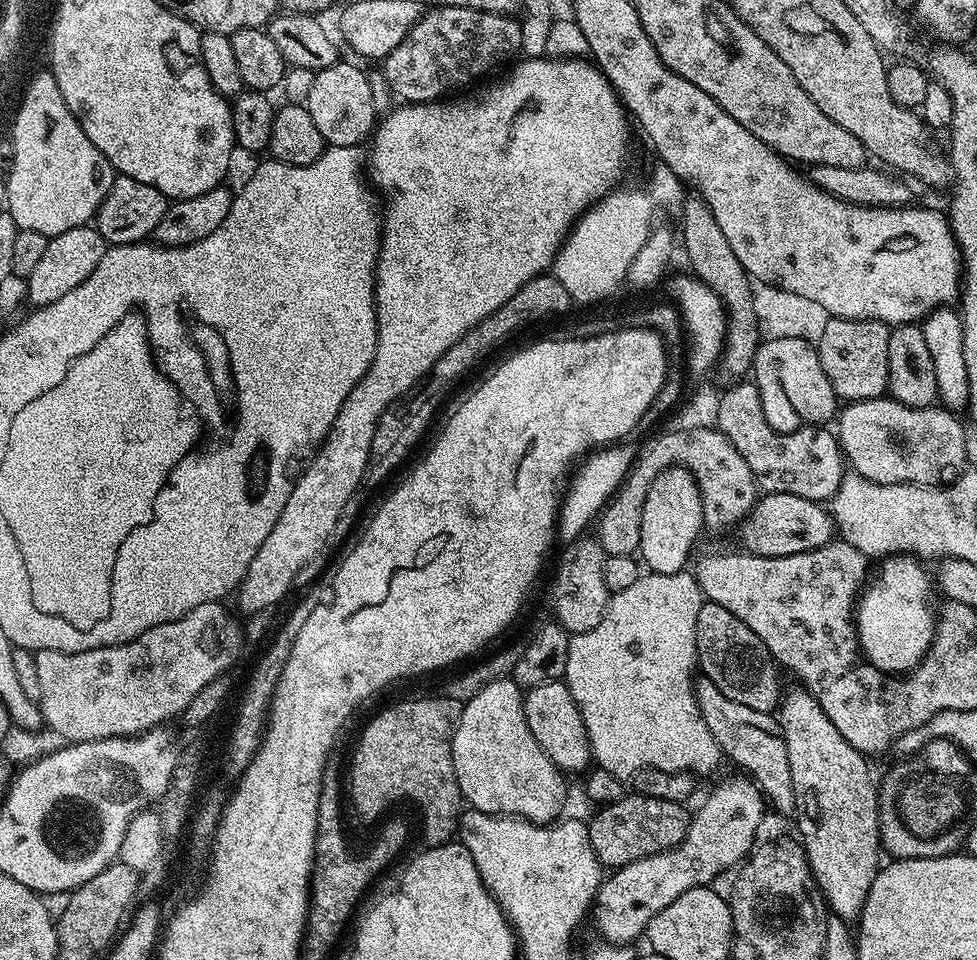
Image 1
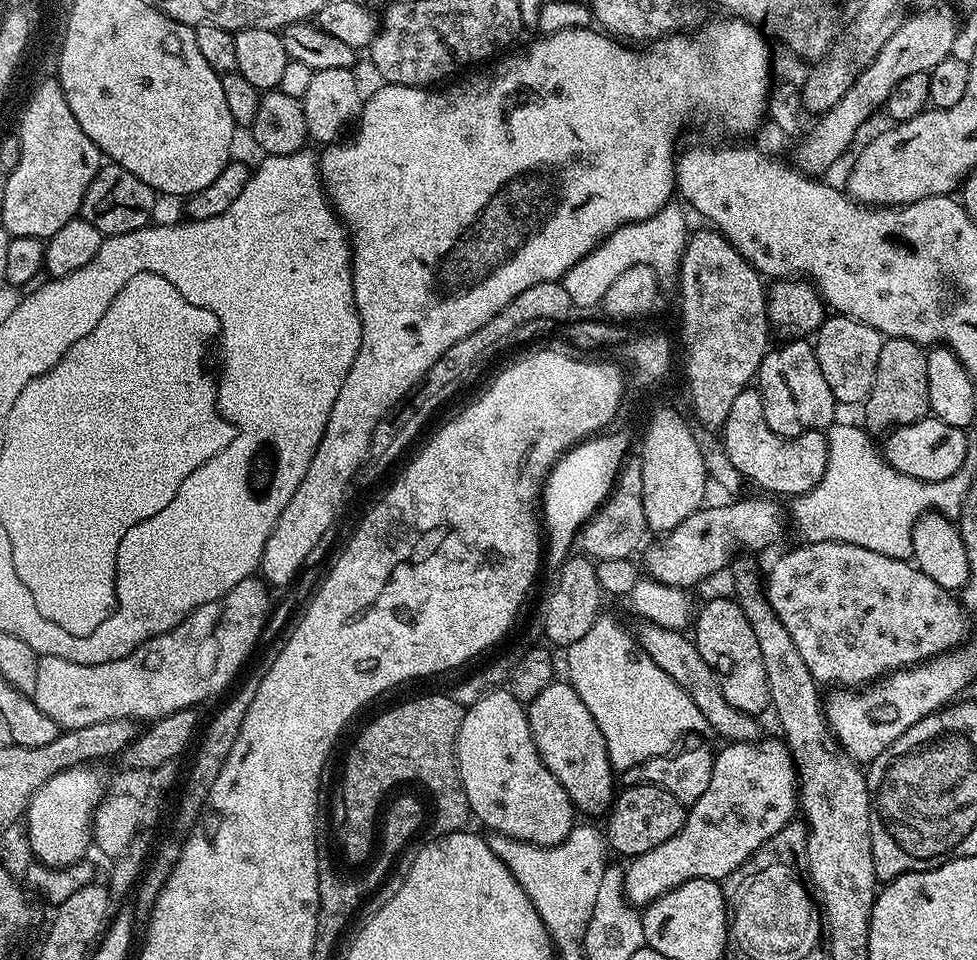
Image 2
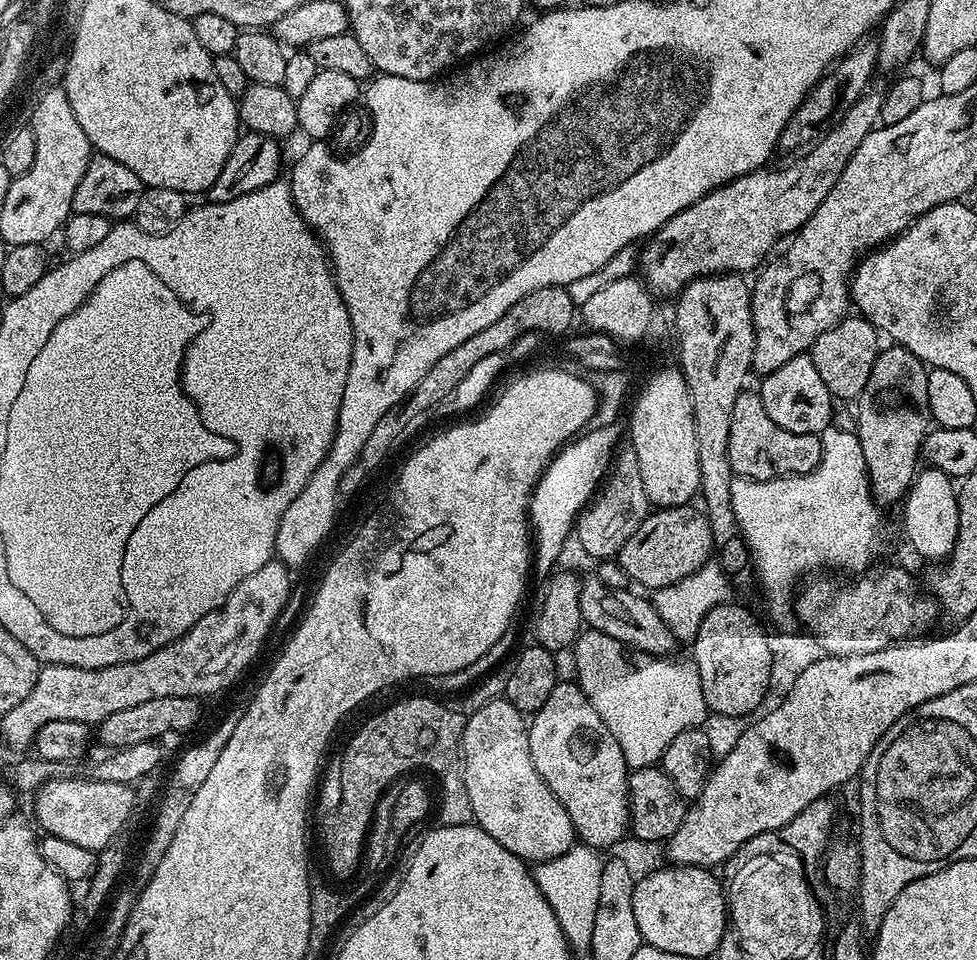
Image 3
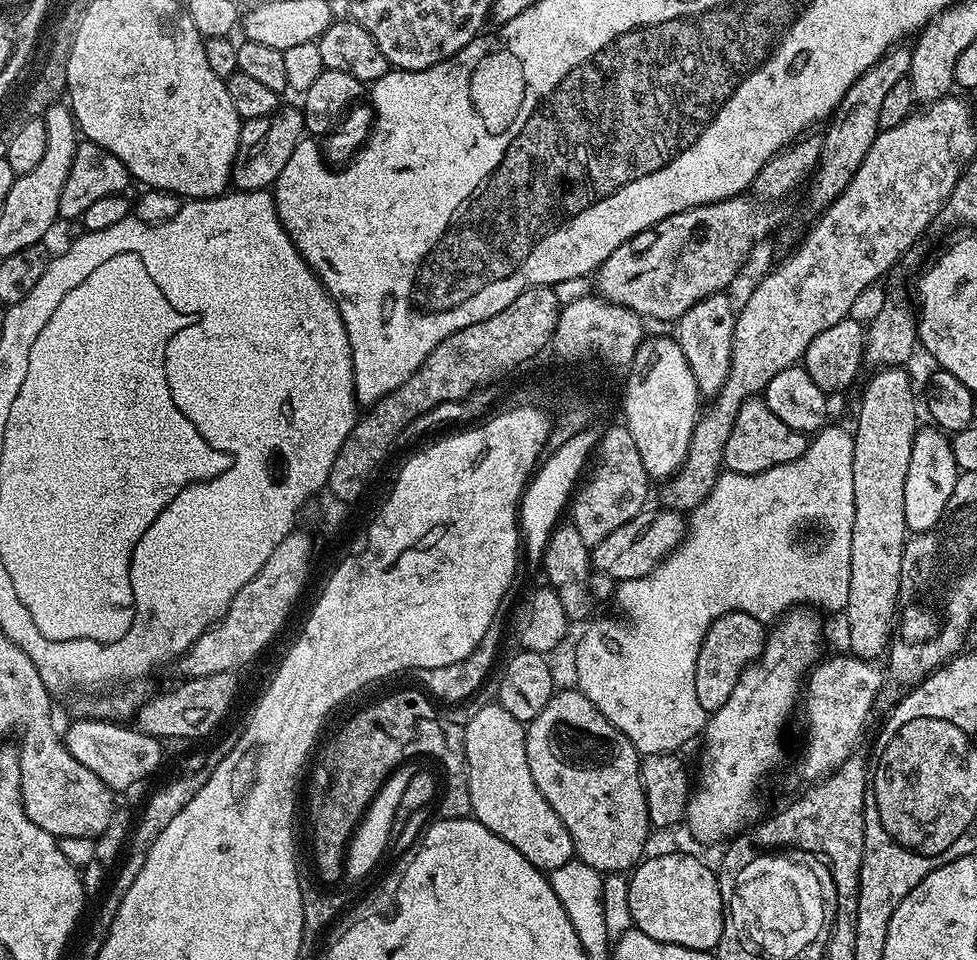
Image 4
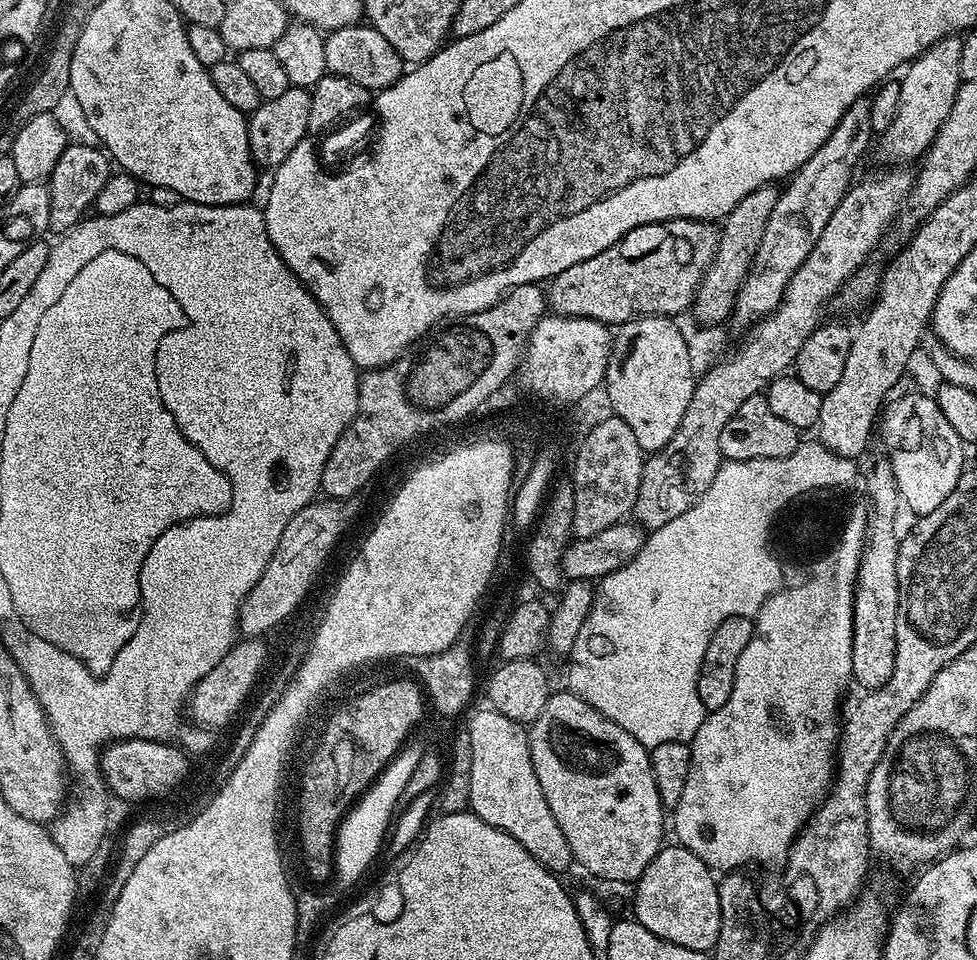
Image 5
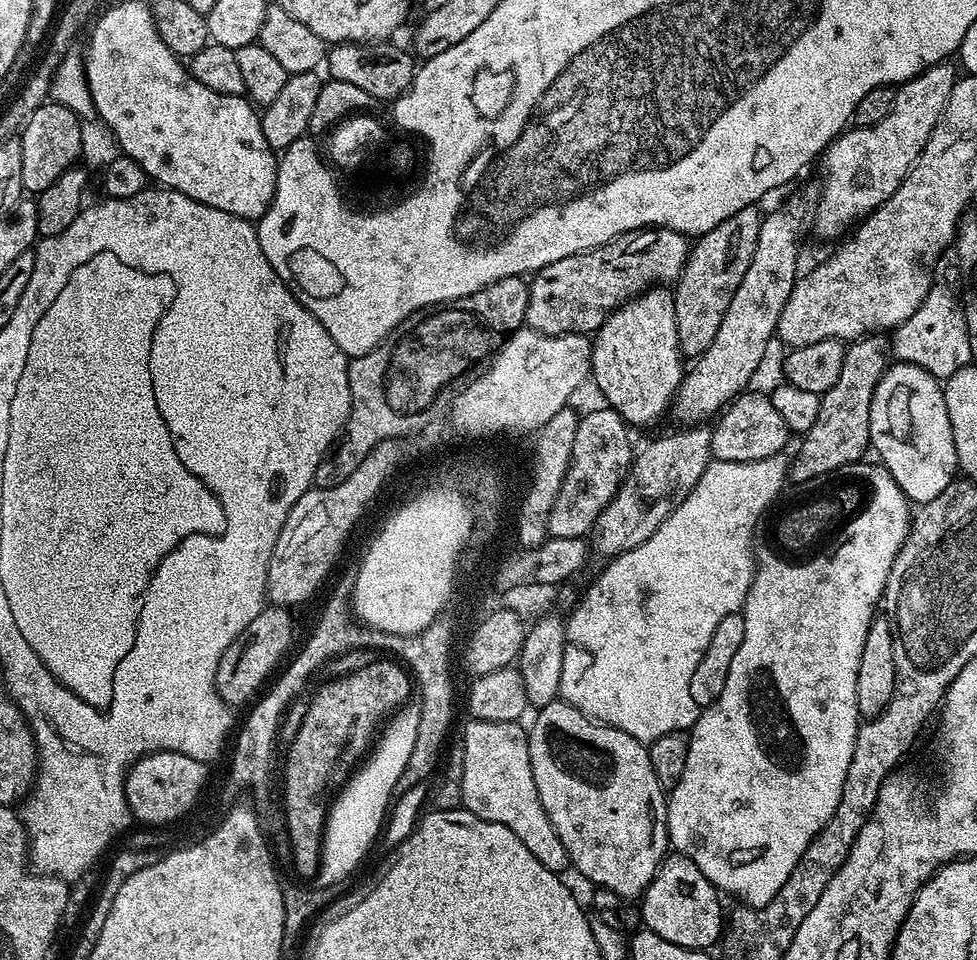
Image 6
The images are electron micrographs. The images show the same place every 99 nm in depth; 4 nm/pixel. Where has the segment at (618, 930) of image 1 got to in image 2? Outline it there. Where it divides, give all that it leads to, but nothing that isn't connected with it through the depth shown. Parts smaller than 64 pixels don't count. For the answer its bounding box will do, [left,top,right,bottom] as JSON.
[624,739,798,906]

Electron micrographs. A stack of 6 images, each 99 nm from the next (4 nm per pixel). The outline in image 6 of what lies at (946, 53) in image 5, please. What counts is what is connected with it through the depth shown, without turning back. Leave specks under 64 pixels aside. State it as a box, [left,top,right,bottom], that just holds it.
[814,62,958,241]

